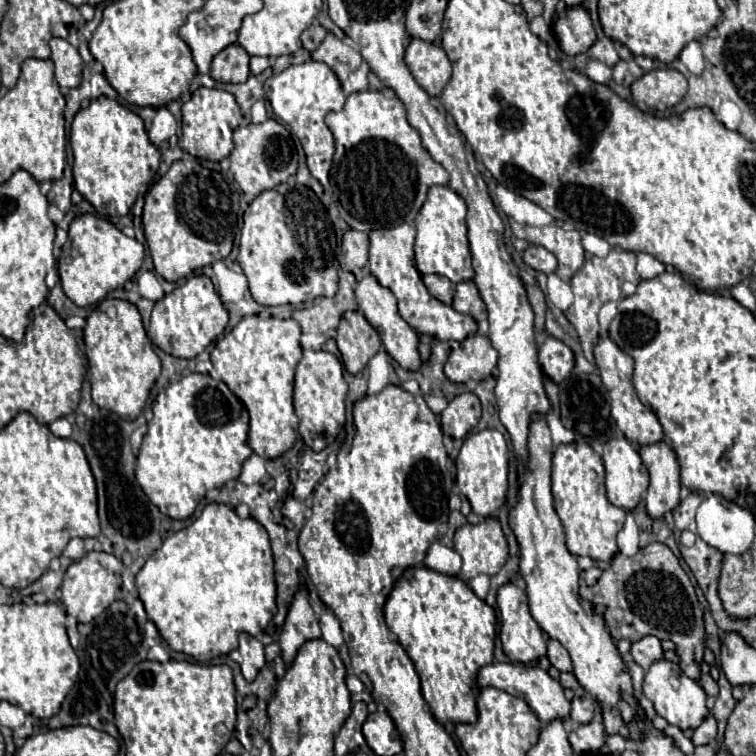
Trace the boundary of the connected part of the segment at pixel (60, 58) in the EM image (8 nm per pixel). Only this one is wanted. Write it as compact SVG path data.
M52 38L52 62L56 66L56 82L60 88L76 88L82 82L82 58L74 46L64 38Z

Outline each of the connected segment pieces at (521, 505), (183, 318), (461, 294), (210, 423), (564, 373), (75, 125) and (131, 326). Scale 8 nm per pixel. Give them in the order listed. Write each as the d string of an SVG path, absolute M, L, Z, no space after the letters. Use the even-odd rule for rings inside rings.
M536 418L530 426L528 436L530 462L528 470L522 474L522 486L518 488L518 504L510 512L510 526L520 544L520 574L526 582L526 592L530 600L530 612L538 626L554 640L558 640L570 654L574 664L574 676L580 686L594 696L594 700L604 706L604 726L606 734L622 734L624 738L638 740L642 734L642 722L630 726L624 724L616 702L626 698L630 704L638 704L632 688L628 668L618 654L610 632L604 632L604 620L584 602L578 594L578 564L576 558L566 548L562 522L552 506L550 492L550 464L552 464L552 438L544 418Z
M204 274L190 276L172 294L166 294L154 304L148 336L166 354L176 358L196 358L214 338L218 338L228 324L228 312L216 294L212 280Z
M472 280L468 282L460 282L456 286L456 294L454 294L454 302L452 306L462 312L462 314L470 314L472 318L476 318L478 322L486 320L488 314L486 314L486 306L478 294L478 288Z
M196 372L162 390L154 400L152 410L154 420L148 424L148 434L144 436L136 460L136 480L150 502L156 504L162 514L184 520L196 510L198 502L206 496L208 490L222 488L226 482L240 476L244 460L252 454L252 448L248 446L248 410L224 382Z
M546 336L544 344L538 352L538 362L540 362L544 374L552 382L560 384L562 380L566 380L570 376L570 372L574 368L574 354L564 342L560 342L552 336Z
M100 96L90 102L88 108L82 108L72 122L70 128L70 146L74 152L74 186L76 190L96 208L98 214L120 218L126 216L136 202L140 194L148 190L148 186L154 180L154 174L160 166L160 152L158 148L148 140L148 134L144 130L144 122L138 114L132 110L120 106L116 100L110 100L106 96Z
M102 300L86 318L84 344L92 400L124 420L136 420L148 400L152 384L160 376L160 358L146 336L138 308L126 300Z

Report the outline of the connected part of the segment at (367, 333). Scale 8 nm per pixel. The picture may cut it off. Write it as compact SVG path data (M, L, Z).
M344 312L338 326L338 350L348 374L360 374L368 360L380 350L380 336L362 312Z

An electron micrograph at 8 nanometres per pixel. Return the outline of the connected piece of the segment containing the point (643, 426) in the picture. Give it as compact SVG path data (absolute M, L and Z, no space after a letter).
M608 336L606 338L600 338L596 342L596 348L594 348L594 356L596 356L596 364L598 364L598 370L600 370L600 378L612 398L612 404L610 404L610 410L612 410L612 418L616 420L618 428L622 430L622 434L632 442L632 444L638 444L638 446L648 446L648 444L656 444L660 440L664 440L664 432L662 432L662 426L656 418L656 414L646 408L640 400L638 400L638 394L632 386L632 370L634 370L634 360L624 354Z

